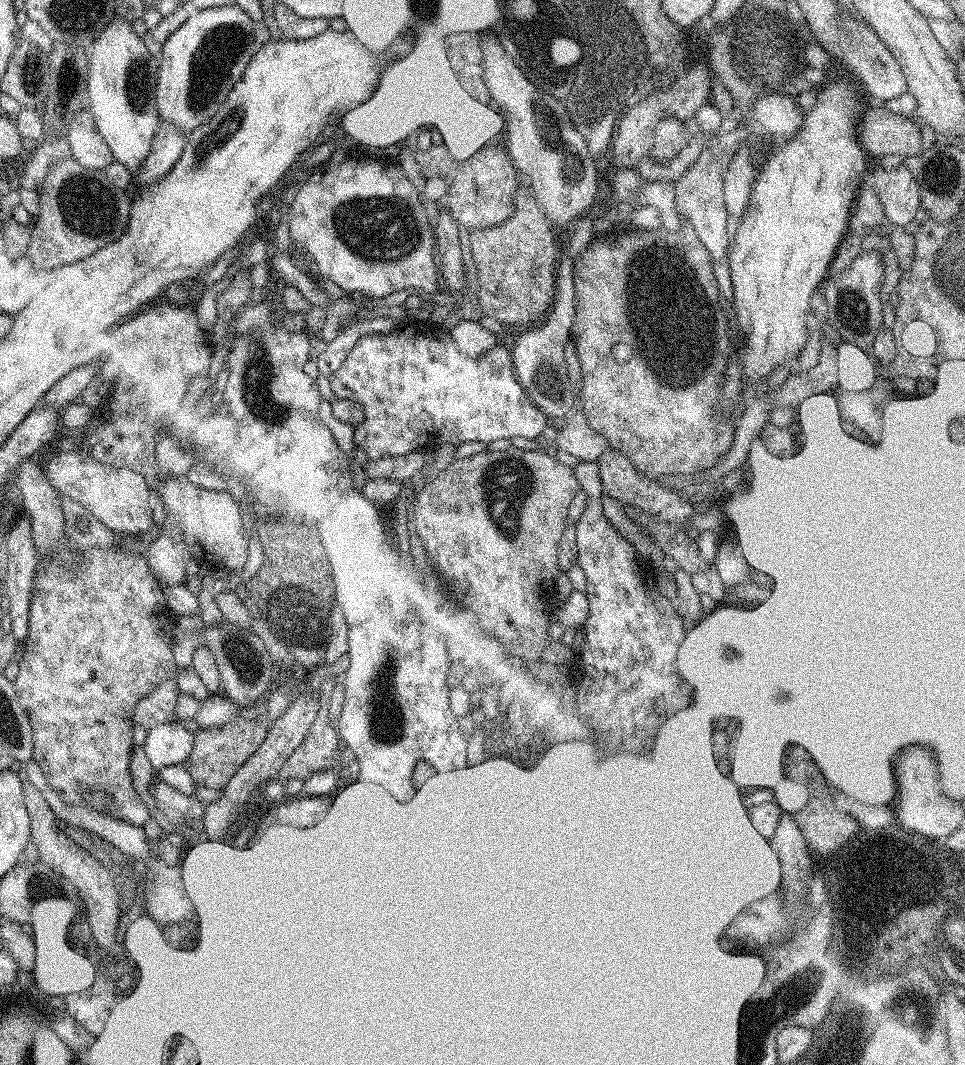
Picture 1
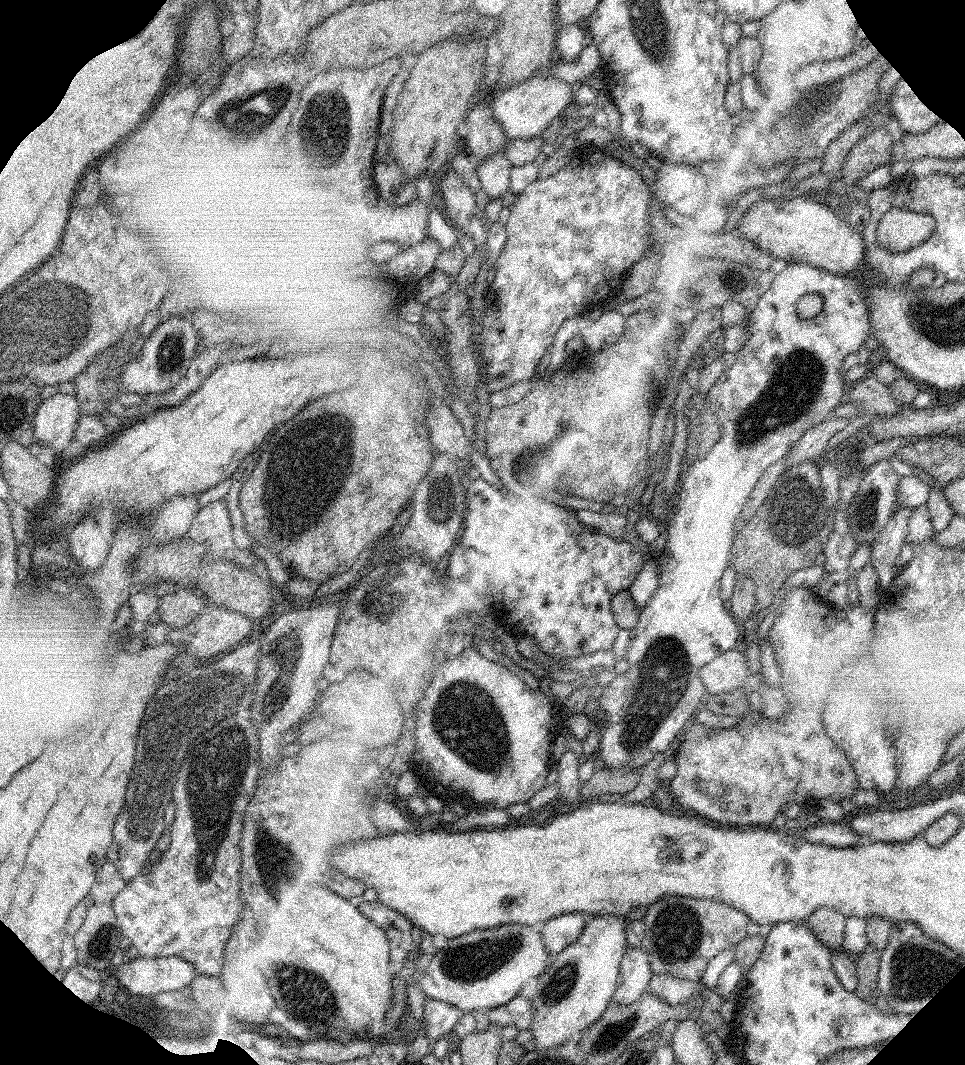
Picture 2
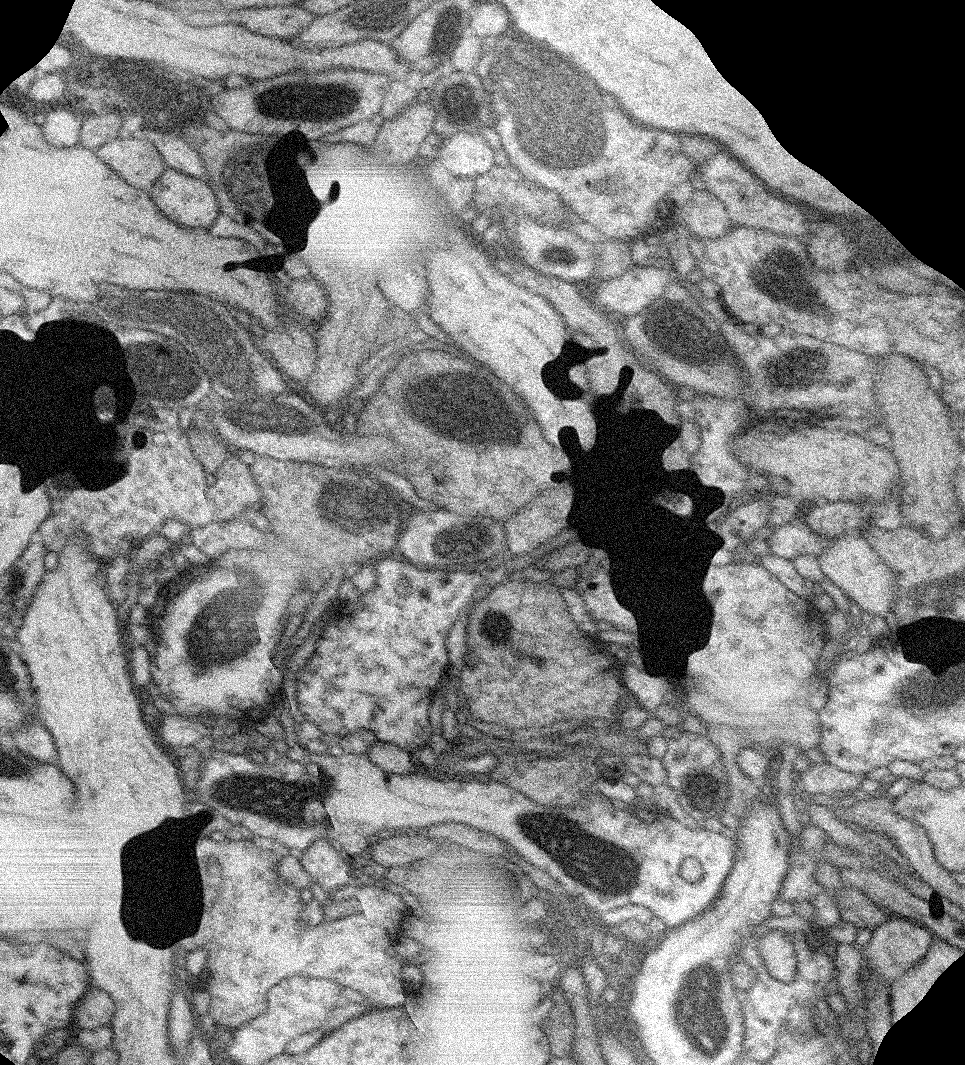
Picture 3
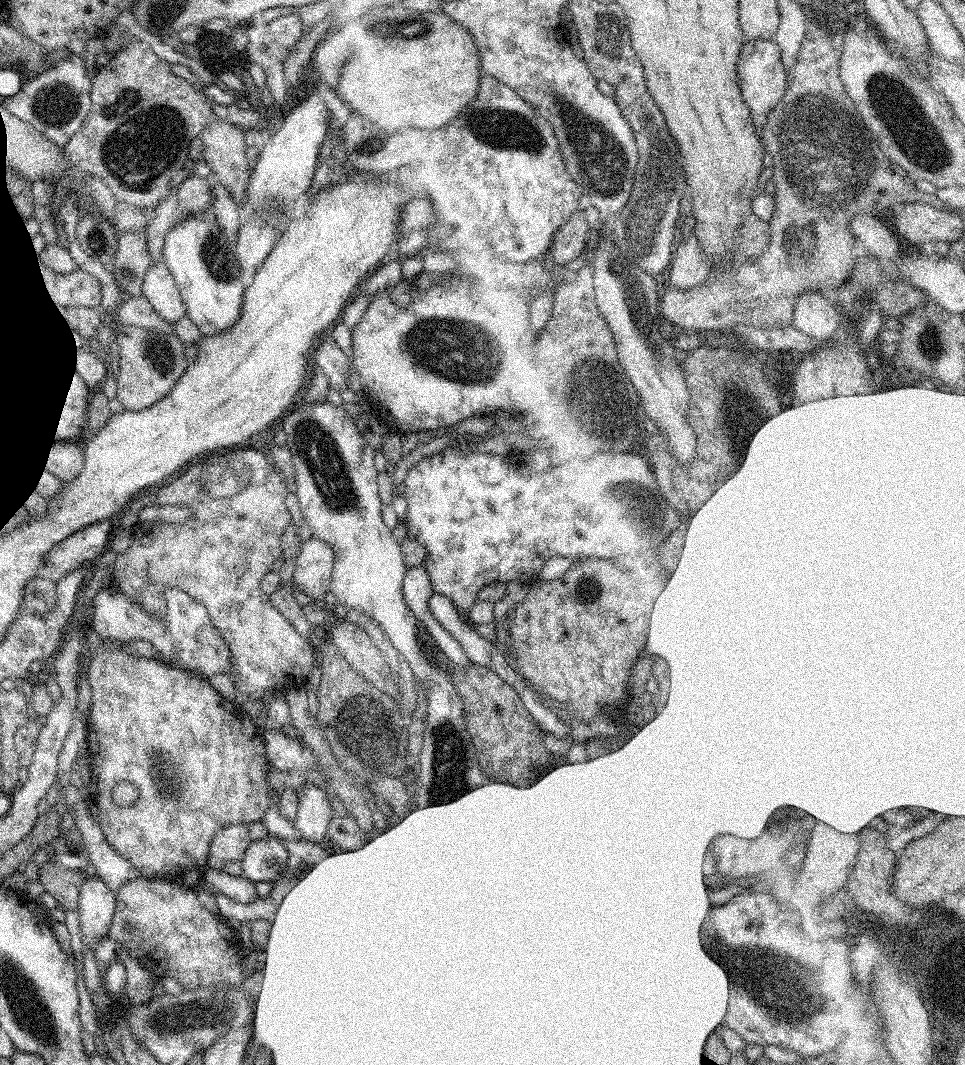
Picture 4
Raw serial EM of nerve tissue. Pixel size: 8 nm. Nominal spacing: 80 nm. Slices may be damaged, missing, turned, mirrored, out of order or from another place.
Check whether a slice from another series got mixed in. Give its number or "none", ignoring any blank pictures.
none

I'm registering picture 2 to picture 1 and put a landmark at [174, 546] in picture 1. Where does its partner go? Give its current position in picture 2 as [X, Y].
[839, 645]

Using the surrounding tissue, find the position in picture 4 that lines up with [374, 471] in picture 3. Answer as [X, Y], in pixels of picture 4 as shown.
[641, 390]

